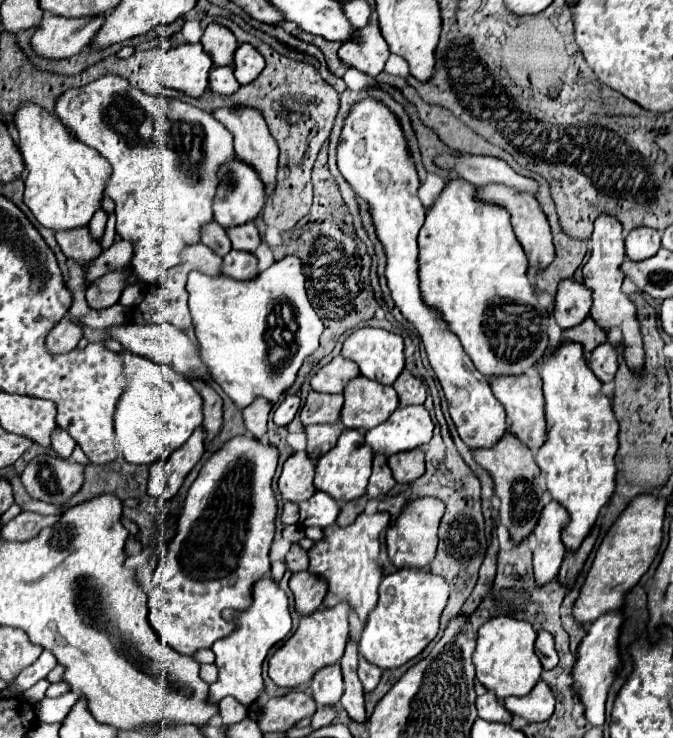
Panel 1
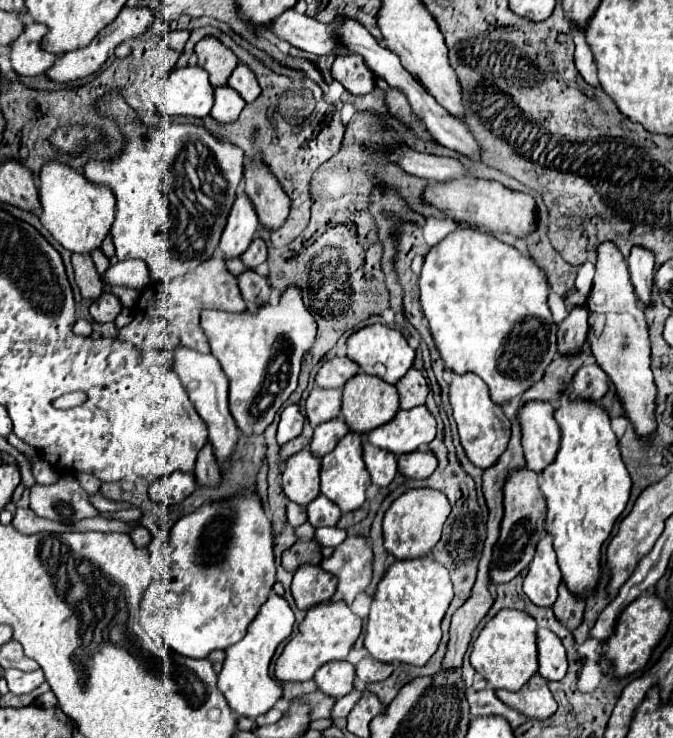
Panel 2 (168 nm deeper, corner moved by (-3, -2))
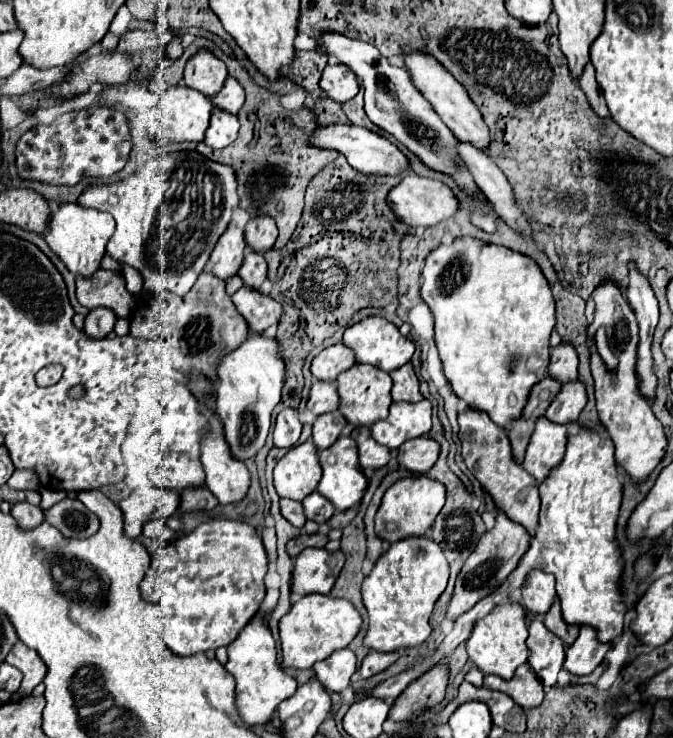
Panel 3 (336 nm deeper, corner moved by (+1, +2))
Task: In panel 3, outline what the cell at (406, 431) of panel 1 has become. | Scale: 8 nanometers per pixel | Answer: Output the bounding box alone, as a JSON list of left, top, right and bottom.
[371,400,431,450]

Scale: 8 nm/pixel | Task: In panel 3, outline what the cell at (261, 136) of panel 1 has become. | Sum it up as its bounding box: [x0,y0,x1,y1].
[245,214,277,252]

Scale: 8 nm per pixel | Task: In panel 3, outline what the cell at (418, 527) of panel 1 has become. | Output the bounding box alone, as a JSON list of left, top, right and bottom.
[375,476,445,544]

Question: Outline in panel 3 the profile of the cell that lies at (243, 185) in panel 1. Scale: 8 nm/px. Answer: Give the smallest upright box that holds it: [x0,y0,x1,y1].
[207,222,245,280]

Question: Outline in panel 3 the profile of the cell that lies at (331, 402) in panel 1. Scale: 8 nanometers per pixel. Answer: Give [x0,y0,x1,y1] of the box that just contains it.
[307,382,339,414]

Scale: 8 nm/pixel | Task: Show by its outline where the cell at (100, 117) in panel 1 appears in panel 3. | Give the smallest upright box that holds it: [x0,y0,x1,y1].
[77,150,239,296]

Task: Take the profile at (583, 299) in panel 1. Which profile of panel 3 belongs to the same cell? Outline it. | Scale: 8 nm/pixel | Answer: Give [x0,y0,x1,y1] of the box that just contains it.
[549,342,579,382]

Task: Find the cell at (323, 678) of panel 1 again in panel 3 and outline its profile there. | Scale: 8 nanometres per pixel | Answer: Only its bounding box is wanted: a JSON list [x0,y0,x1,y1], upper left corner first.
[313,648,357,692]

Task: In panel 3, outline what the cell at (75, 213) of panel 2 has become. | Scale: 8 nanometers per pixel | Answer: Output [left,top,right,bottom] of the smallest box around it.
[45,202,115,276]

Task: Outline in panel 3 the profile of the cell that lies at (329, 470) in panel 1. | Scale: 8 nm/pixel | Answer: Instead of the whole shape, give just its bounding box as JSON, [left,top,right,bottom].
[317,436,367,510]

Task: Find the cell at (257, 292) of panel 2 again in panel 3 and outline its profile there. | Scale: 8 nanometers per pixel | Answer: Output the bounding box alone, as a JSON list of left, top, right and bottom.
[231,286,281,332]

